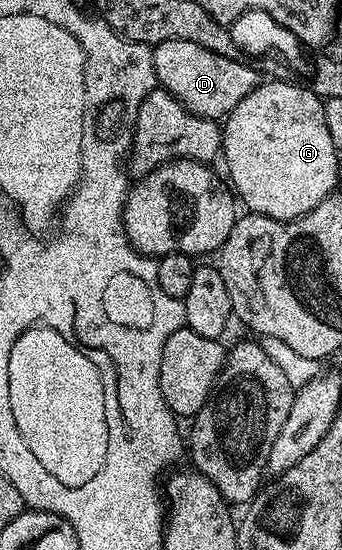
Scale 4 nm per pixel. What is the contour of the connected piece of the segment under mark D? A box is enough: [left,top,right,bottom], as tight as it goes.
[153,39,261,119]

